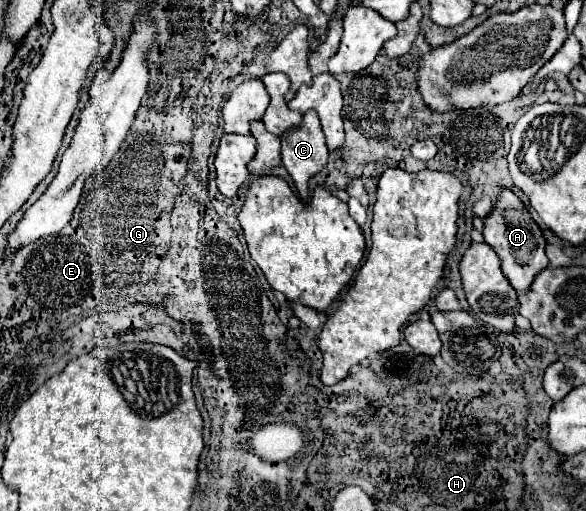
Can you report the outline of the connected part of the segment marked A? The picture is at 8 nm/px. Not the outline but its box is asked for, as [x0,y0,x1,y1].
[482,189,548,295]

